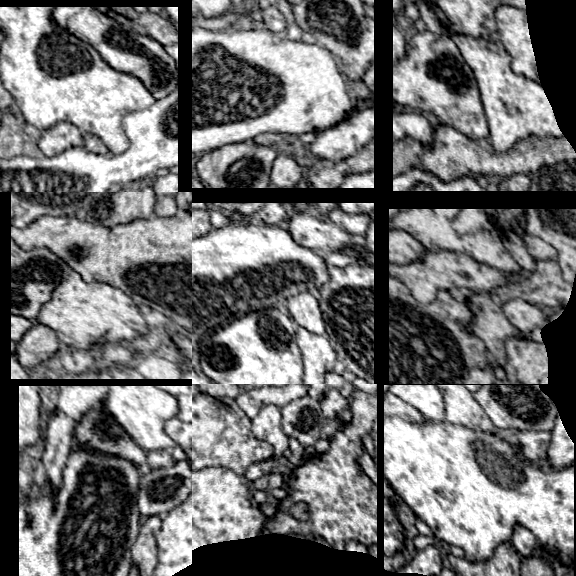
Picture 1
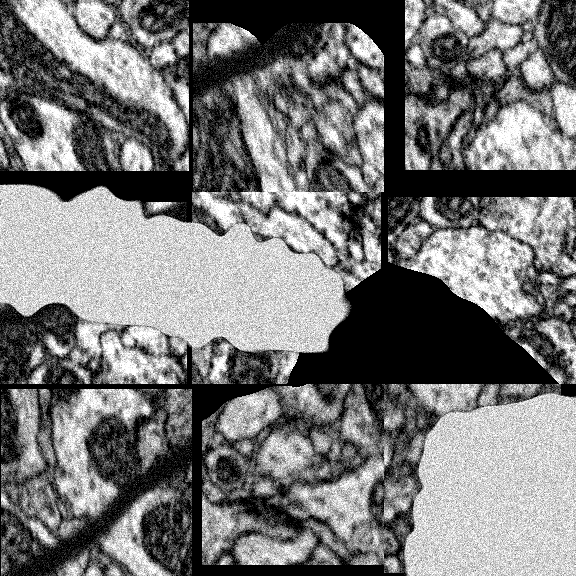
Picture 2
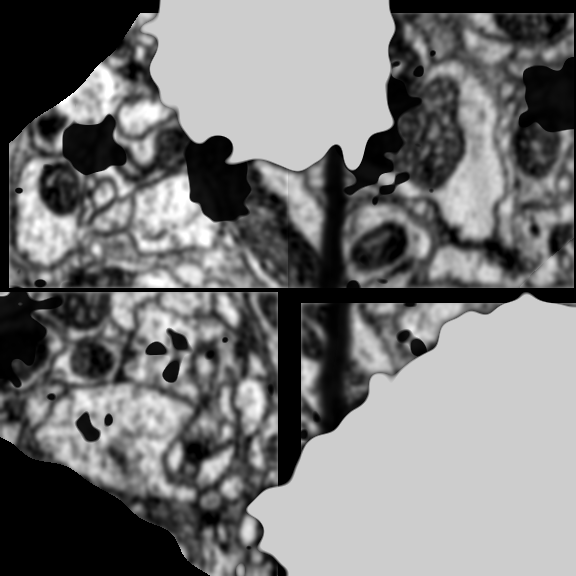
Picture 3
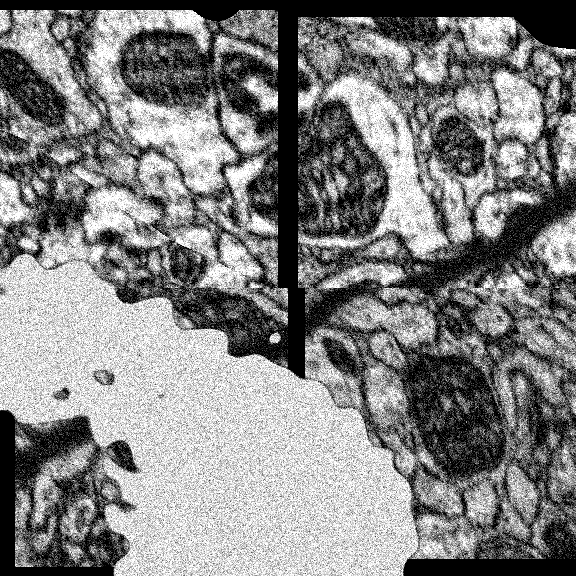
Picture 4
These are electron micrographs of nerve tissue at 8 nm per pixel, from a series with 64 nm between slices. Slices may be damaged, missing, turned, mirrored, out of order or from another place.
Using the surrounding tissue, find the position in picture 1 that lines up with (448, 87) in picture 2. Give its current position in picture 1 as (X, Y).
(328, 441)

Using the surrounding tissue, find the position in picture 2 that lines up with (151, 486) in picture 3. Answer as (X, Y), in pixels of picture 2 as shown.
(509, 308)

